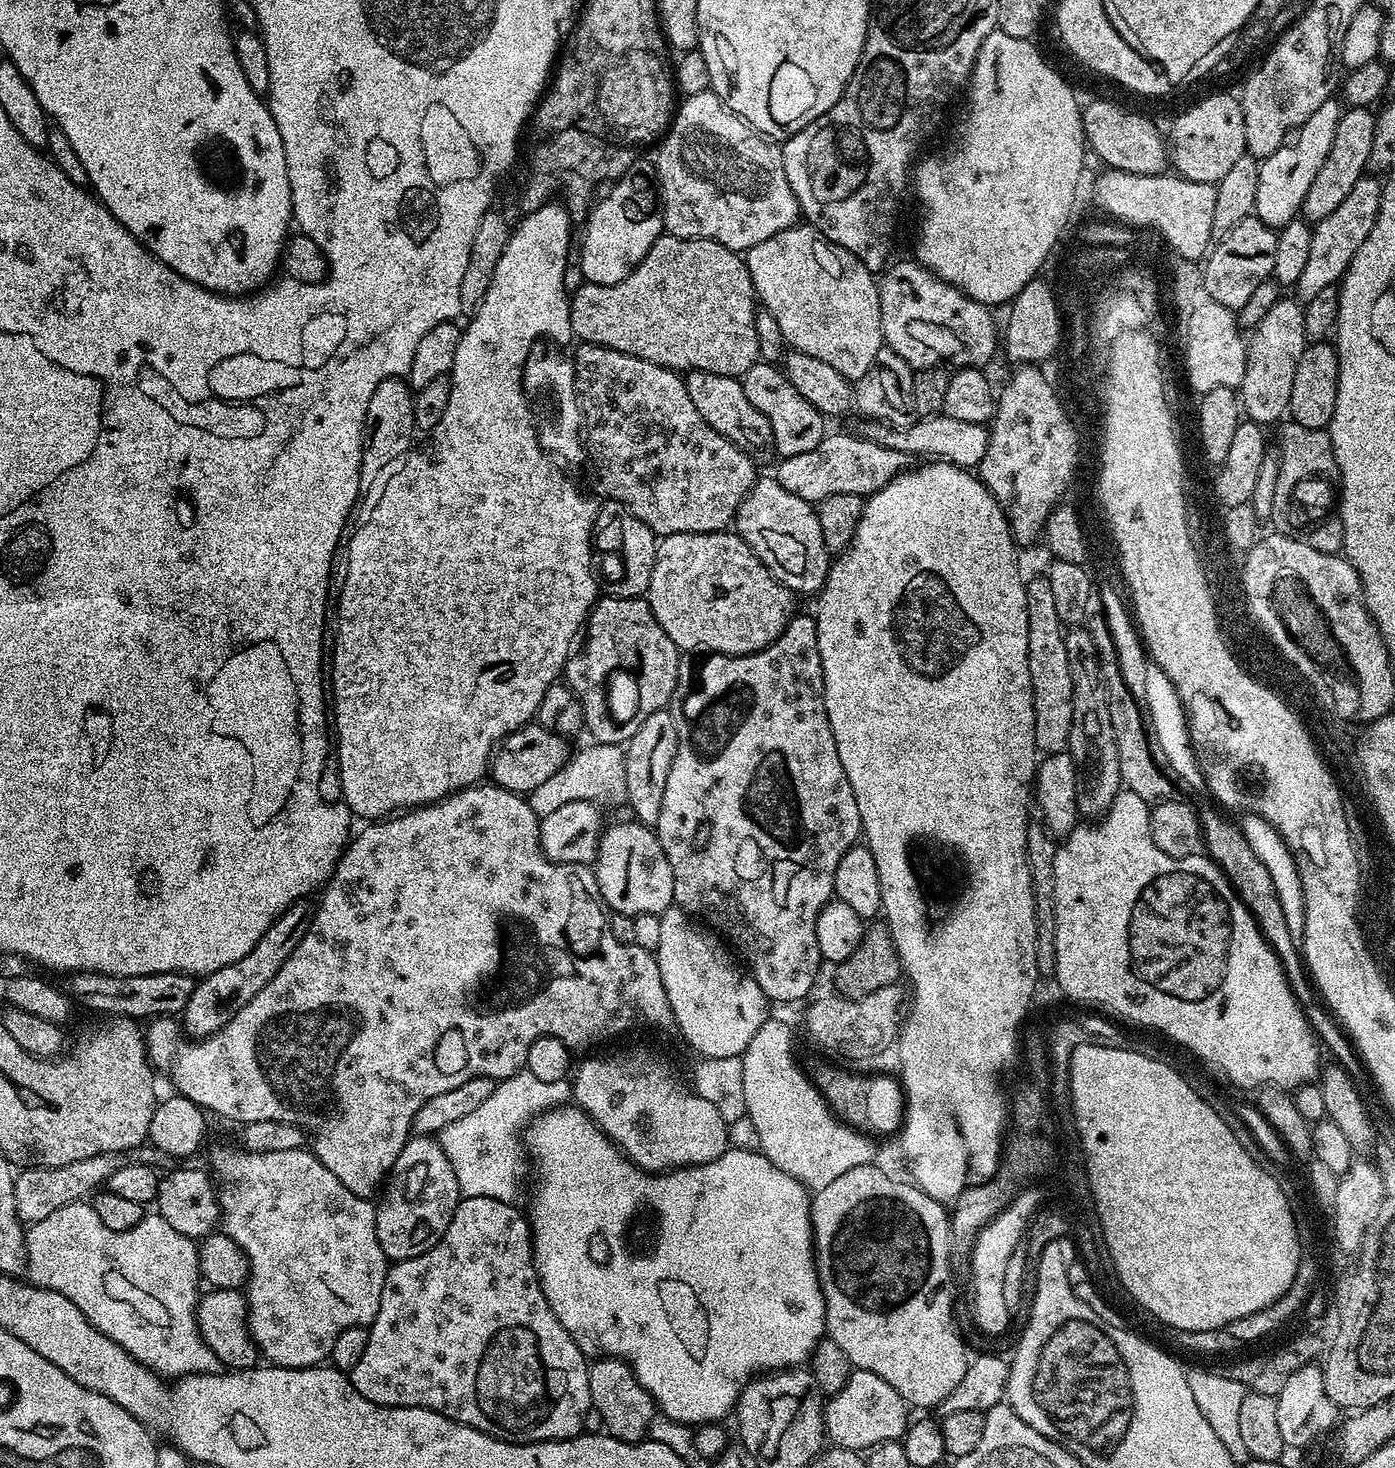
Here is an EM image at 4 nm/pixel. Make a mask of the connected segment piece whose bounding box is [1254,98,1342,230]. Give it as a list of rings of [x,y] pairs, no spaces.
[[[1330,98],[1306,118],[1302,127],[1278,151],[1263,157],[1259,165],[1258,192],[1254,215],[1270,229],[1279,230],[1300,216],[1300,207],[1306,198],[1306,190],[1314,183],[1330,145],[1334,142],[1334,130],[1338,130],[1338,120],[1342,111],[1339,99]]]

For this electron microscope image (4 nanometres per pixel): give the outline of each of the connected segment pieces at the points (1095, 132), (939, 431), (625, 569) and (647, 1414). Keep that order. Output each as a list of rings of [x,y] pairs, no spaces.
[[[1092,100],[1082,108],[1084,139],[1087,147],[1109,169],[1135,176],[1158,176],[1166,168],[1166,140],[1160,137],[1156,124],[1115,104],[1112,100]]]
[[[943,414],[913,419],[907,428],[893,428],[879,422],[868,422],[865,425],[863,435],[876,444],[886,446],[890,450],[909,453],[913,457],[935,458],[937,461],[957,464],[959,468],[969,470],[975,469],[984,461],[988,449],[989,429],[985,425],[958,422],[958,418]]]
[[[605,499],[596,513],[594,529],[594,556],[598,561],[598,576],[606,587],[607,595],[618,598],[643,597],[650,586],[650,574],[654,574],[656,546],[655,532],[635,516],[625,504]]]
[[[596,1358],[588,1365],[591,1409],[601,1415],[603,1431],[627,1444],[639,1444],[649,1435],[651,1422],[658,1415],[656,1403],[644,1389],[634,1370],[624,1360]]]

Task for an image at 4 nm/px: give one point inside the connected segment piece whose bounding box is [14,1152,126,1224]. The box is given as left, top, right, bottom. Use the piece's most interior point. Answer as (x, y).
(39, 1191)

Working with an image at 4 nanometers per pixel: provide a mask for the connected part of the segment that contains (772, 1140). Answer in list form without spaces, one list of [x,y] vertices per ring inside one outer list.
[[[769,1018],[758,1027],[754,1038],[743,1052],[743,1089],[745,1091],[745,1110],[750,1122],[758,1130],[759,1151],[766,1159],[774,1162],[778,1170],[792,1176],[809,1190],[822,1186],[830,1186],[834,1178],[846,1174],[846,1170],[854,1170],[854,1166],[873,1163],[872,1144],[863,1131],[857,1130],[839,1119],[828,1107],[823,1094],[810,1079],[809,1073],[800,1069],[796,1061],[796,1048],[792,1045],[793,1025],[780,1022],[777,1018]]]

